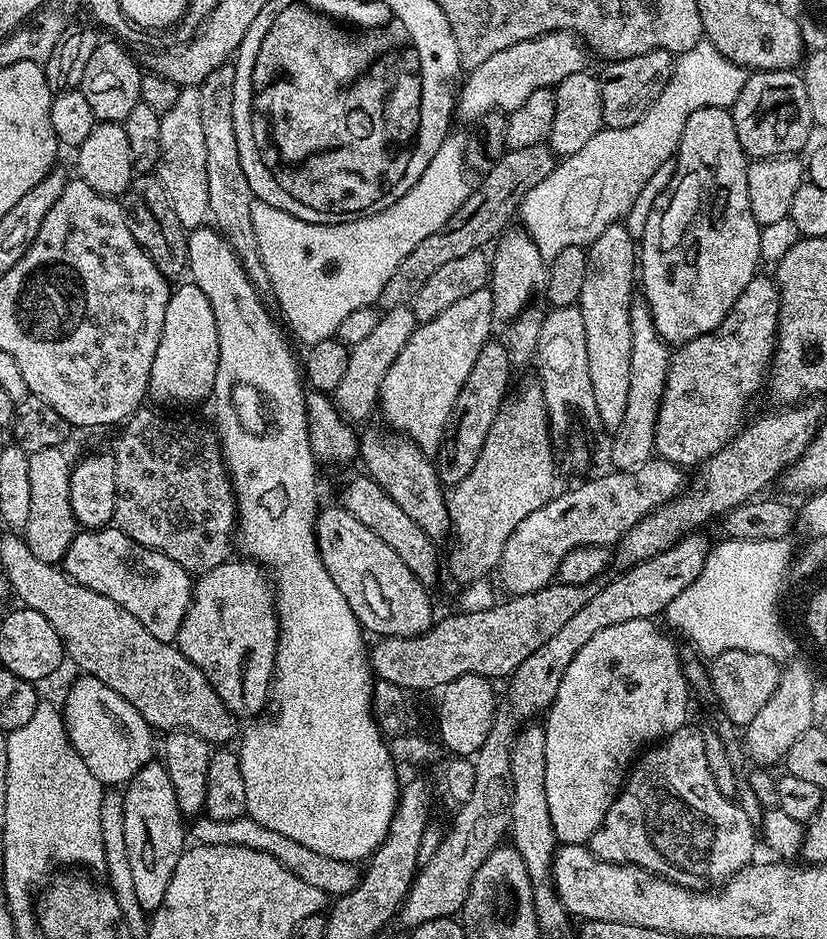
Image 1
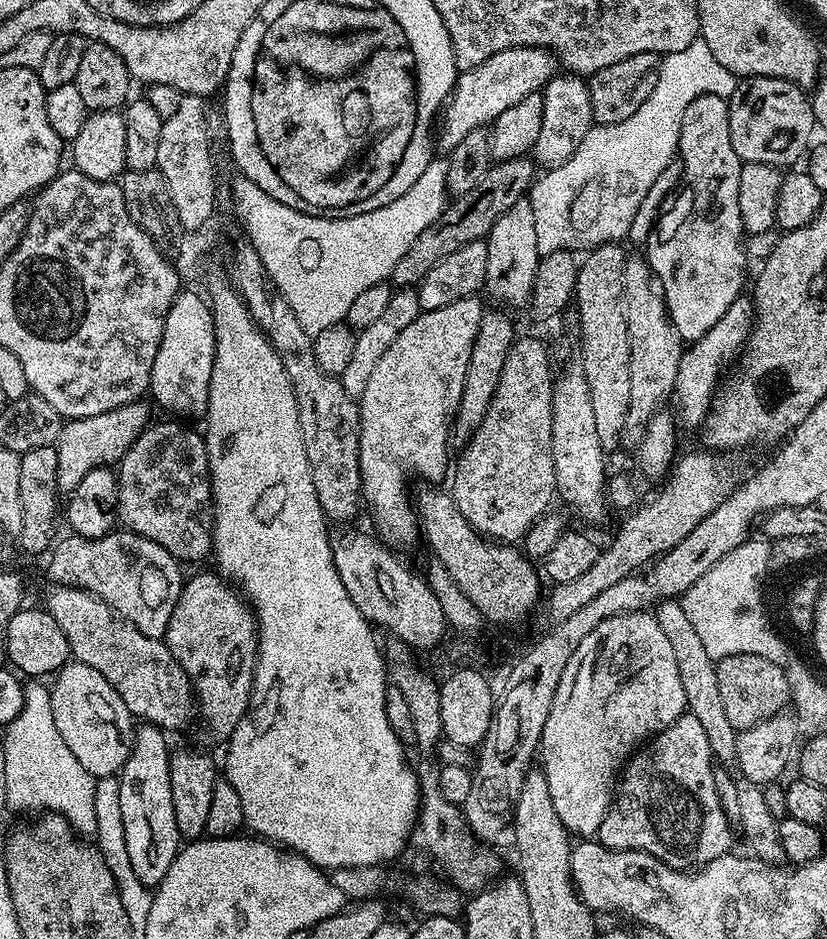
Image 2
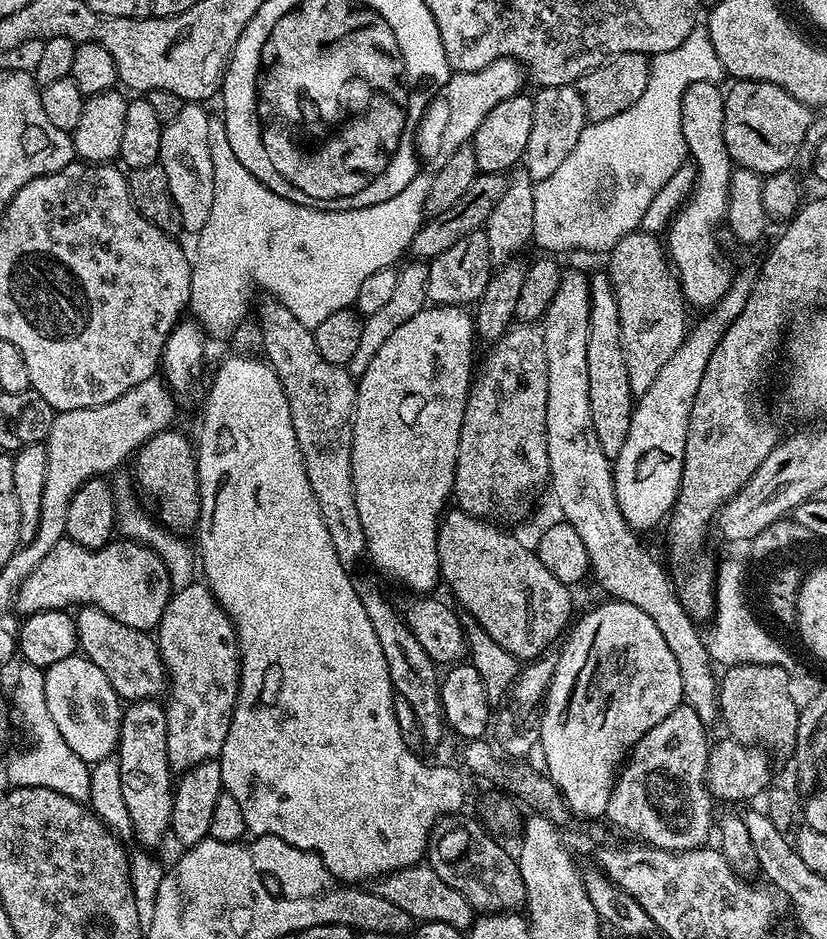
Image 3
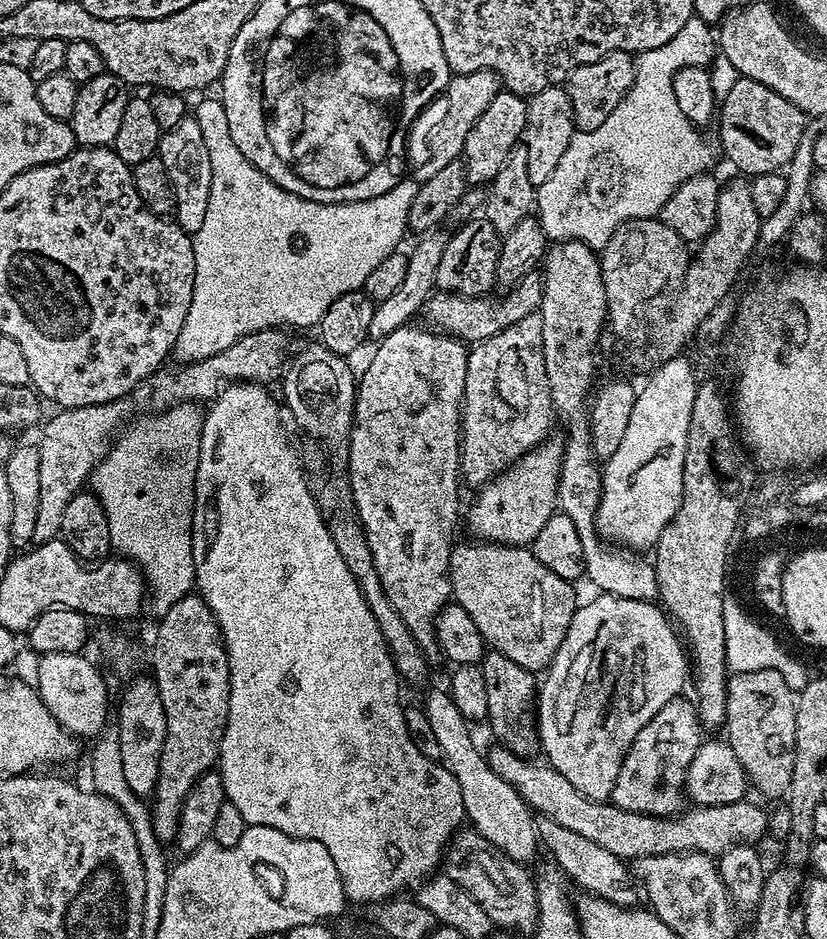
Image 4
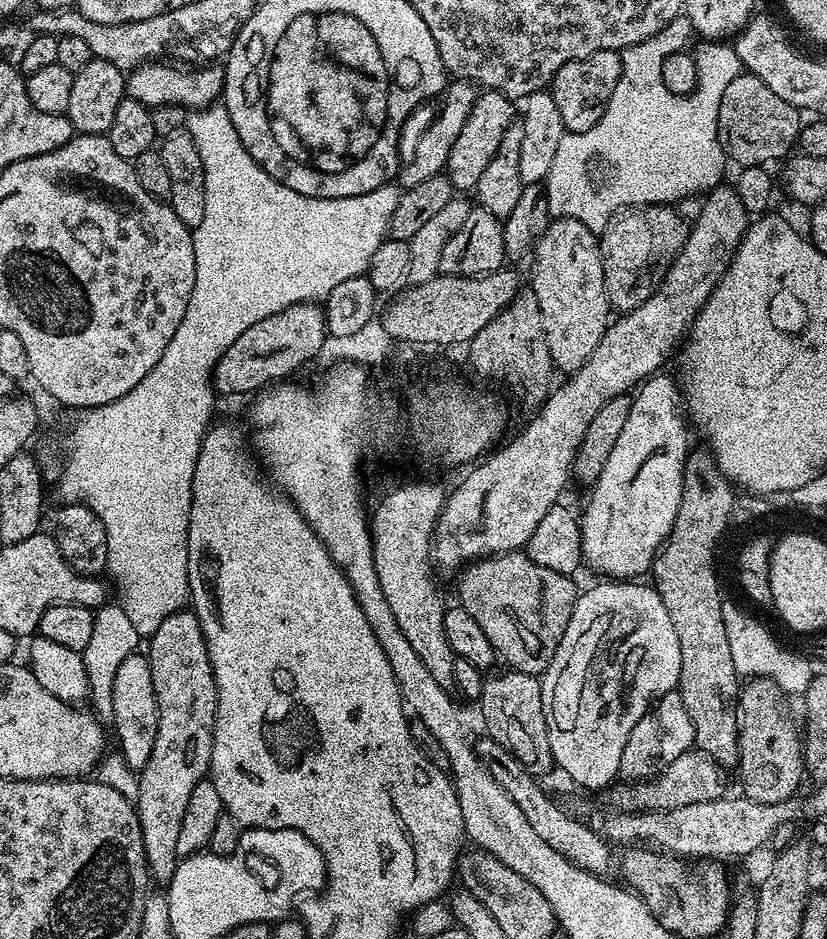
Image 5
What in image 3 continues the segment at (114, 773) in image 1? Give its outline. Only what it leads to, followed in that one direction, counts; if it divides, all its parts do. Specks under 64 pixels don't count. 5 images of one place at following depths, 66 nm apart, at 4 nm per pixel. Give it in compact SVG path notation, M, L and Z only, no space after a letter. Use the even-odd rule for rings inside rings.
M82 654L62 658L62 662L54 662L54 666L44 669L44 685L46 686L46 707L50 709L50 717L54 720L58 731L65 738L78 757L89 766L104 760L117 751L120 742L120 717L122 715L122 701L120 695L110 686L110 678L94 666Z

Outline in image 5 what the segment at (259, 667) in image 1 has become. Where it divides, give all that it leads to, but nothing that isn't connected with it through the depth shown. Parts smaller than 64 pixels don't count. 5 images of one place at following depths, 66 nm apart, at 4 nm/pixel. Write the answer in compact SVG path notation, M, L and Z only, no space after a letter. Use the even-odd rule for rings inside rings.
M181 610L170 614L158 630L147 641L146 657L150 666L150 674L154 678L154 694L156 695L156 714L158 724L154 734L154 744L150 750L150 758L146 766L139 769L140 789L134 801L140 814L140 829L144 853L148 863L148 875L160 886L166 886L178 863L178 830L182 830L182 814L186 814L186 806L190 803L190 793L198 782L209 775L212 762L212 731L216 717L216 683L212 667L208 661L208 651L200 623L195 612Z

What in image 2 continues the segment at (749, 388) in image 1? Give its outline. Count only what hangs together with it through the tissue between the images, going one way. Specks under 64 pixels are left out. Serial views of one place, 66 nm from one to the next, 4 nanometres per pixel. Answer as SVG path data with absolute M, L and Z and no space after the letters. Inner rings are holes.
M742 294L733 302L730 310L726 310L726 314L722 314L722 318L718 318L718 322L714 322L714 326L709 332L702 334L702 338L691 341L685 347L678 362L678 374L674 389L677 408L675 411L678 413L679 423L683 427L685 424L692 430L699 429L708 416L708 410L712 406L712 398L716 395L718 385L725 375L724 367L731 360L733 363L739 357L744 345L748 343L748 335L752 333L754 323L753 312L754 305L751 299ZM678 411L680 411L680 416Z

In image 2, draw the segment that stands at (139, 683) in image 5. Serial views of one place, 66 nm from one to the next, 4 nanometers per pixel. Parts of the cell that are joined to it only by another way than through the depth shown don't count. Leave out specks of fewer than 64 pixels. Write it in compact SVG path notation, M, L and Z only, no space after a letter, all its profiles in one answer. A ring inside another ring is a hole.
M141 723L132 737L130 758L126 758L118 773L118 799L122 827L126 829L126 854L130 854L134 874L149 886L160 884L162 878L166 878L170 862L174 862L182 847L178 822L174 822L174 798L170 798L170 747L164 737L166 732L163 728Z

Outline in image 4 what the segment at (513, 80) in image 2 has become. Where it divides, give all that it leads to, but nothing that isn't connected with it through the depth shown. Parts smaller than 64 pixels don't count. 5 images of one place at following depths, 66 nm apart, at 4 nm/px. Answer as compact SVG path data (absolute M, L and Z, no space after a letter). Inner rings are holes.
M494 72L456 74L449 79L446 89L448 101L444 104L444 113L441 114L440 121L433 126L432 133L428 136L428 157L417 166L414 173L417 185L426 183L430 178L434 178L434 174L438 174L438 170L443 170L445 166L450 166L450 162L463 157L466 134L470 134L470 126L478 122L482 110L486 110L486 106L494 102L501 88L501 81Z

